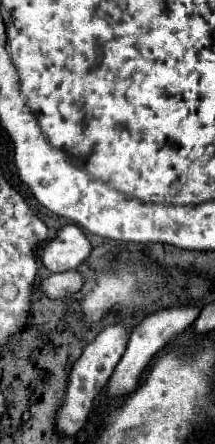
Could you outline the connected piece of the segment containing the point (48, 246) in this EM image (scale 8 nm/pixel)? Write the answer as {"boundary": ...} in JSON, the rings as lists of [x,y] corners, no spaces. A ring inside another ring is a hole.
{"boundary":[[[70,224],[56,232],[56,236],[42,244],[38,250],[38,258],[48,272],[68,272],[74,270],[80,262],[84,262],[92,252],[90,242],[84,232]]]}

